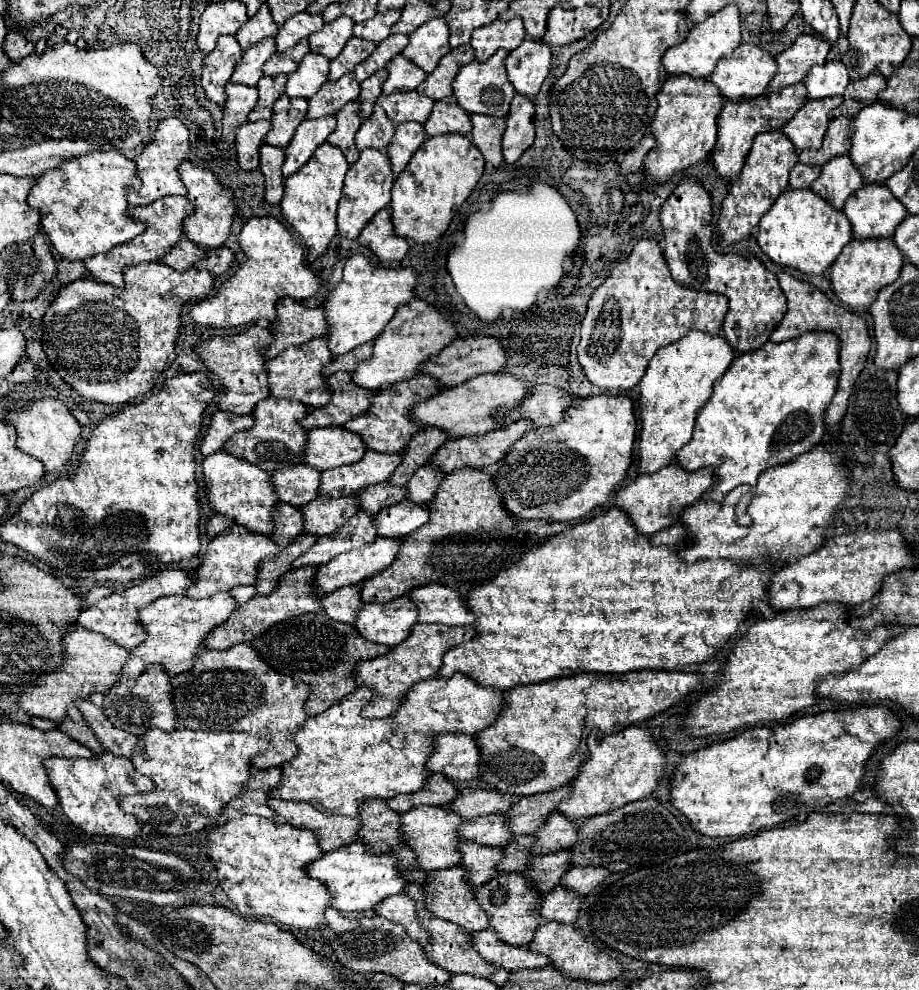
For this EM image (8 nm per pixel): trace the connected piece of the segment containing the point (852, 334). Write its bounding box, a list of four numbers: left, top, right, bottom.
[771,272,871,430]

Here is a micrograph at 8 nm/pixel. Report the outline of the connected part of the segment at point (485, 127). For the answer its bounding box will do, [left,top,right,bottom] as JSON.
[471,114,505,168]

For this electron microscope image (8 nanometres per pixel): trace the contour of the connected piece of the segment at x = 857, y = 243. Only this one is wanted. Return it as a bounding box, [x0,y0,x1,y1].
[831,240,903,308]

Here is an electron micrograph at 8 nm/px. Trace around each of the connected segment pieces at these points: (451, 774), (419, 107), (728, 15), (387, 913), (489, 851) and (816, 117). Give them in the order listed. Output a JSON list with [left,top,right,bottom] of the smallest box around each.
[[425,734,479,782],[377,90,433,124],[661,4,741,78],[375,894,427,944],[459,842,503,886],[781,98,843,152]]

